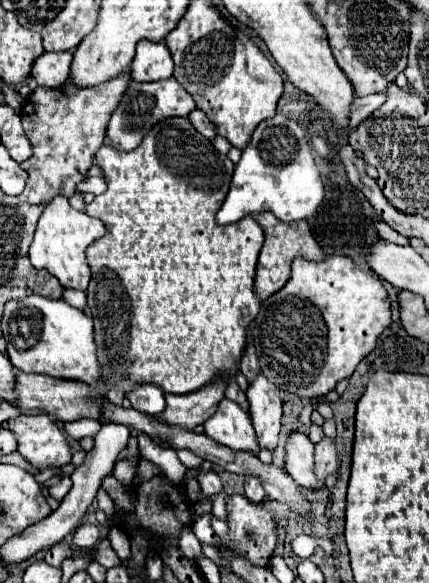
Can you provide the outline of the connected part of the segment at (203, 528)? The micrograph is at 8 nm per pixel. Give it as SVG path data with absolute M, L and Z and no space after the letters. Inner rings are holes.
M209 514L201 516L201 518L193 524L193 532L195 532L195 536L197 536L201 542L207 542L207 544L215 544L215 540L217 540L217 536L215 536L211 524L209 524Z

